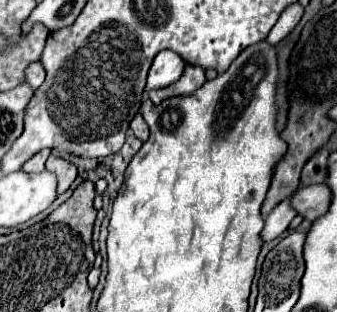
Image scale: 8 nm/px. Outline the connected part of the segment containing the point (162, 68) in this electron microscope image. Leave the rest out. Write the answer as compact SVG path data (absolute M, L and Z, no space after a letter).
M164 50L164 52L156 54L156 58L152 62L152 70L148 74L146 90L156 90L156 88L174 84L182 76L184 66L186 66L186 62L172 50Z

